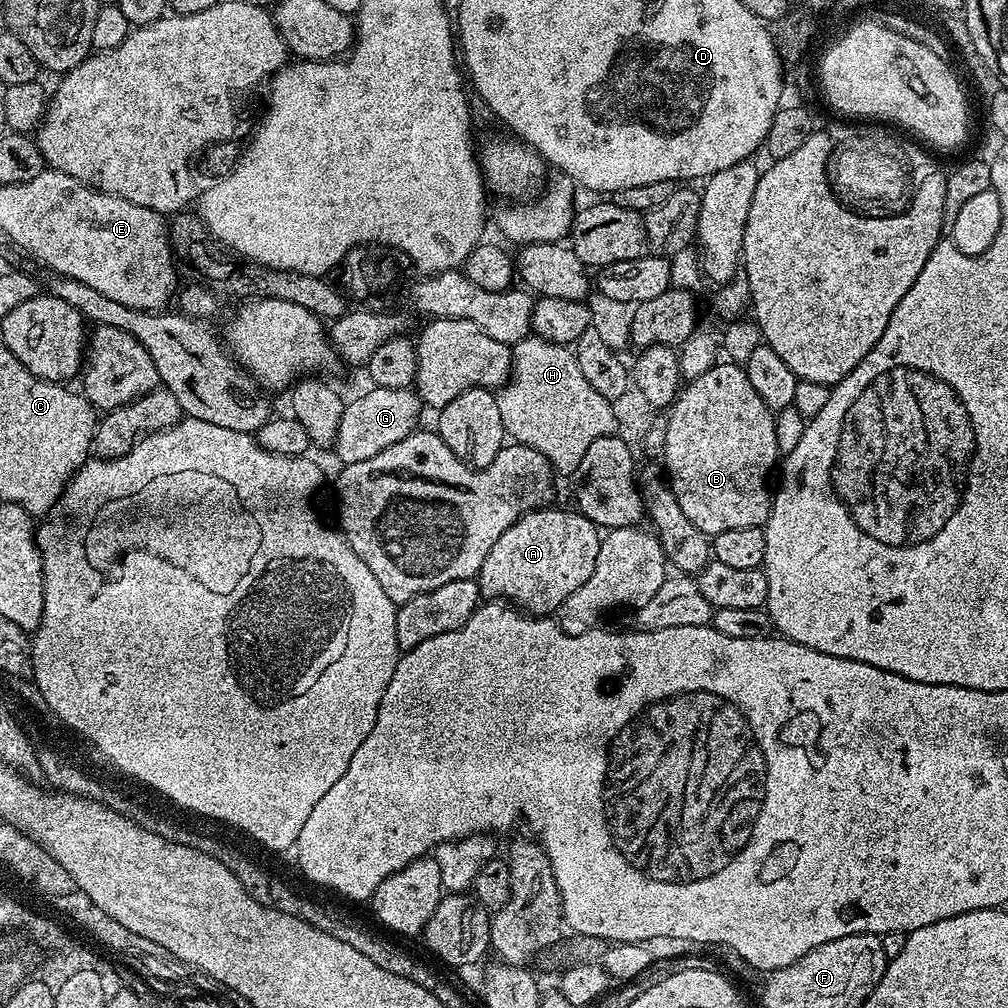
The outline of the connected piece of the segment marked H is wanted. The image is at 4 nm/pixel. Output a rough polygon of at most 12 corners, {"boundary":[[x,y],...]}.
{"boundary":[[529,334],[496,392],[505,433],[579,469],[617,431],[571,347]]}

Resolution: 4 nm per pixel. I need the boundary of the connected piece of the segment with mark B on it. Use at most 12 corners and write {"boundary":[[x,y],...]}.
{"boundary":[[743,367],[679,389],[666,476],[709,538],[763,526],[772,409]]}

